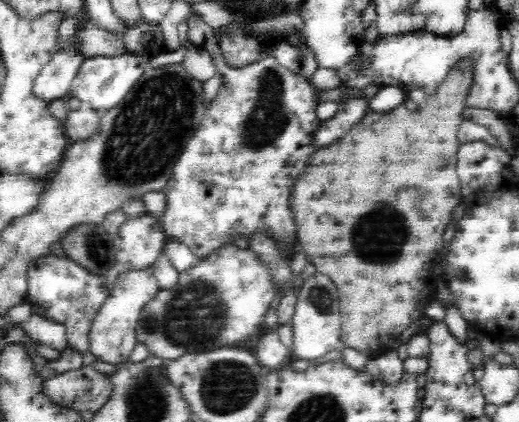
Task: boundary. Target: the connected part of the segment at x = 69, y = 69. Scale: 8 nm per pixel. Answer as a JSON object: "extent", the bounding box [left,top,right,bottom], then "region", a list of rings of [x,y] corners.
{"extent":[30,50,83,106],"region":[[[74,50],[58,51],[40,74],[32,79],[30,96],[46,106],[56,99],[66,100],[82,61],[83,58]]]}

